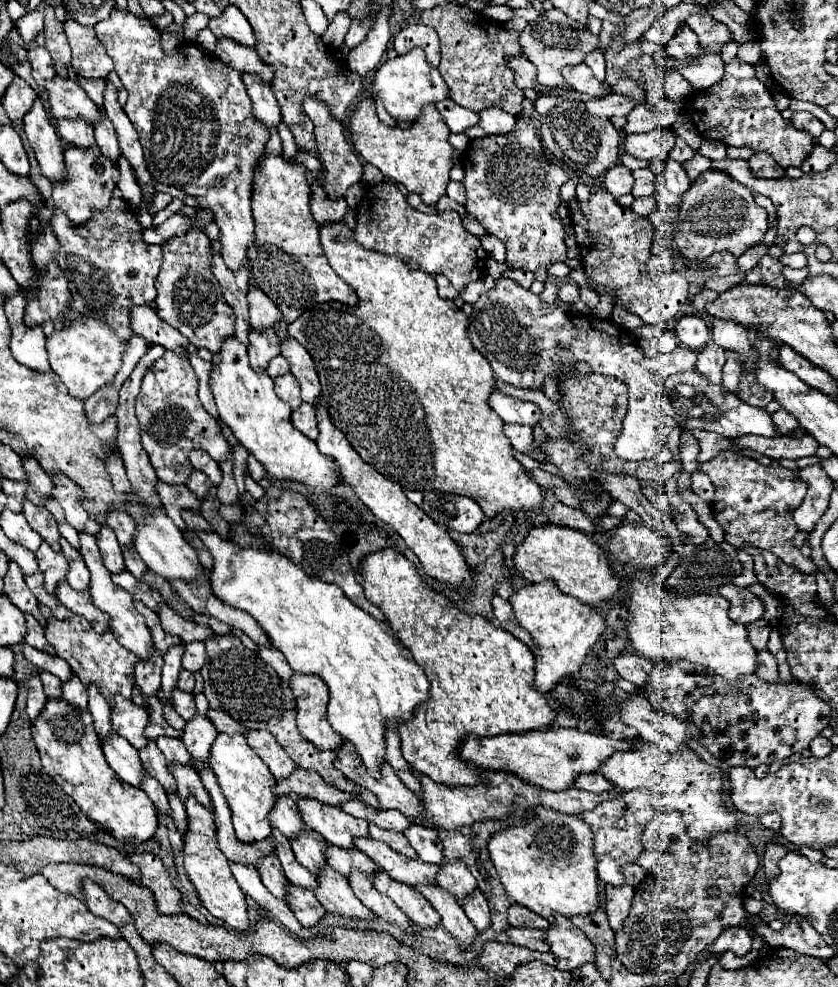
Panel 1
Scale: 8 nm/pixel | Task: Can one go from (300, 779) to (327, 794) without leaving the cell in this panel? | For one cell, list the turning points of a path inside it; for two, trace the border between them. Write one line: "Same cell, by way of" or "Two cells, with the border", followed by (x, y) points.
Same cell, by way of (314, 781)

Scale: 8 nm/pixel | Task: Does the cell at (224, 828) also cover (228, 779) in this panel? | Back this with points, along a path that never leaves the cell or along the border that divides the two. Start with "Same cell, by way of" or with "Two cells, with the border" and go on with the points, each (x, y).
Two cells, with the border (210, 765), (211, 770), (215, 773), (219, 788), (225, 795), (225, 800), (229, 805), (236, 837), (245, 844), (254, 844), (255, 842), (262, 841)

